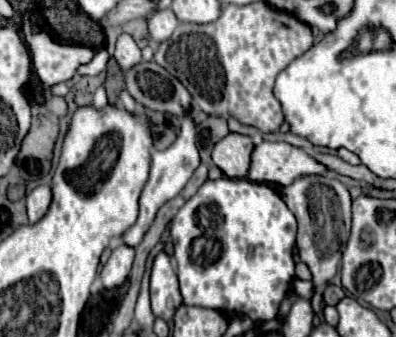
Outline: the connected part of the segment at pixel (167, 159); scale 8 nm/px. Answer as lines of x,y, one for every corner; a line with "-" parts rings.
188,113
188,115
184,117
184,121
182,121
182,131
180,131
178,139
176,139
168,149
164,149
164,151
154,151
154,153
152,153
150,177
148,177
144,189
142,189
142,195
140,195
140,213
138,213
138,219
136,219
136,223
122,235
122,241
124,241
128,247
140,245
140,241
142,241
144,233
148,231
148,227
152,225
152,221
154,221
158,209
160,209
166,201
174,199
174,197
184,189
184,185
188,183
188,179
190,179
192,173
196,171
196,167
200,165
200,157
198,157
198,149
196,149
196,139
194,139
194,135
196,135
196,127
194,127
194,123
192,123
192,115

